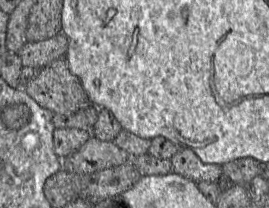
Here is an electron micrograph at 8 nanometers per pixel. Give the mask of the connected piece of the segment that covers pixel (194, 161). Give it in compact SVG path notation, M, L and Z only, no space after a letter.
M178 149L171 158L172 172L195 183L200 181L215 182L222 174L221 165L204 163L190 149Z

